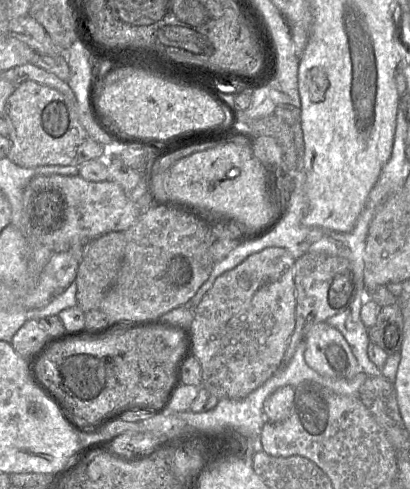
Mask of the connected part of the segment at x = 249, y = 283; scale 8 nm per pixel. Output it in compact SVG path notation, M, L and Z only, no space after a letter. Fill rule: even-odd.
M281 247L254 253L235 268L219 276L195 309L190 332L193 356L201 365L202 385L220 399L239 400L264 384L280 368L295 329L295 259Z

